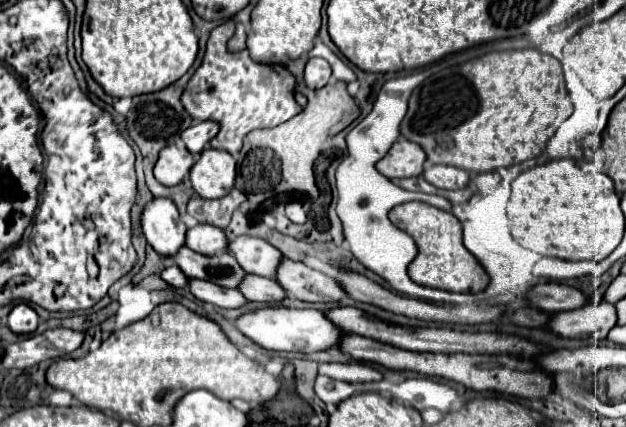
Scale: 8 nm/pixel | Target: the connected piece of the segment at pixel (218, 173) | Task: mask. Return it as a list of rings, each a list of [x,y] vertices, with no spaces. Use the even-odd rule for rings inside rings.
[[[205,148],[191,168],[193,190],[201,198],[221,198],[233,188],[235,158],[225,150]]]

